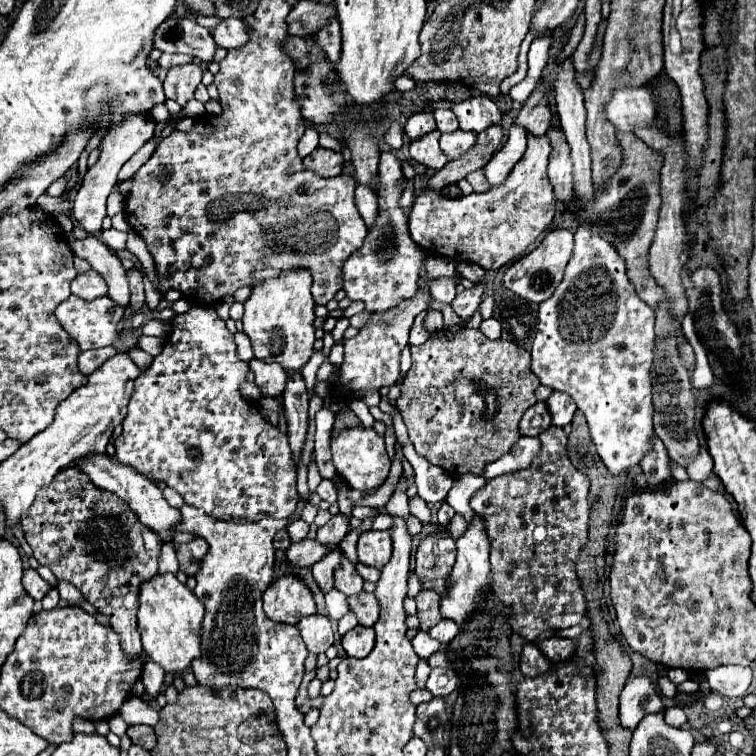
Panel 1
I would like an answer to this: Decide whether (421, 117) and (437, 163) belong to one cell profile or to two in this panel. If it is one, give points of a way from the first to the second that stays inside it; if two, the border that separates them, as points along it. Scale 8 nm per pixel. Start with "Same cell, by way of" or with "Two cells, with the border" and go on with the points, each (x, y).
Two cells, with the border (410, 143), (421, 140), (424, 136), (429, 135), (430, 132), (433, 132), (437, 129)

